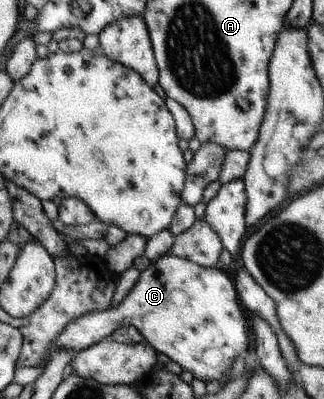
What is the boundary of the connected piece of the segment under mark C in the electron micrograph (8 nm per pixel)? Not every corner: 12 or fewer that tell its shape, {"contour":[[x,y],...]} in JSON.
{"contour":[[171,253],[114,308],[48,345],[79,352],[132,326],[194,378],[218,381],[248,343],[224,268]]}

